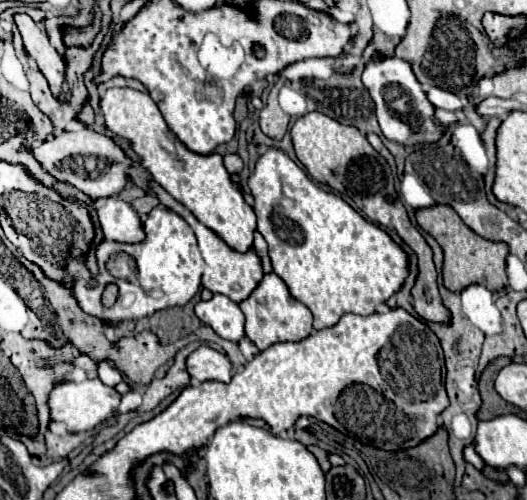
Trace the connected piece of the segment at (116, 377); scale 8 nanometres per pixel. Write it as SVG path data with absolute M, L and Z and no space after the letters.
M101 360L101 362L99 362L99 380L101 380L103 384L107 384L107 386L115 386L115 384L121 382L121 374L119 374L109 362Z

